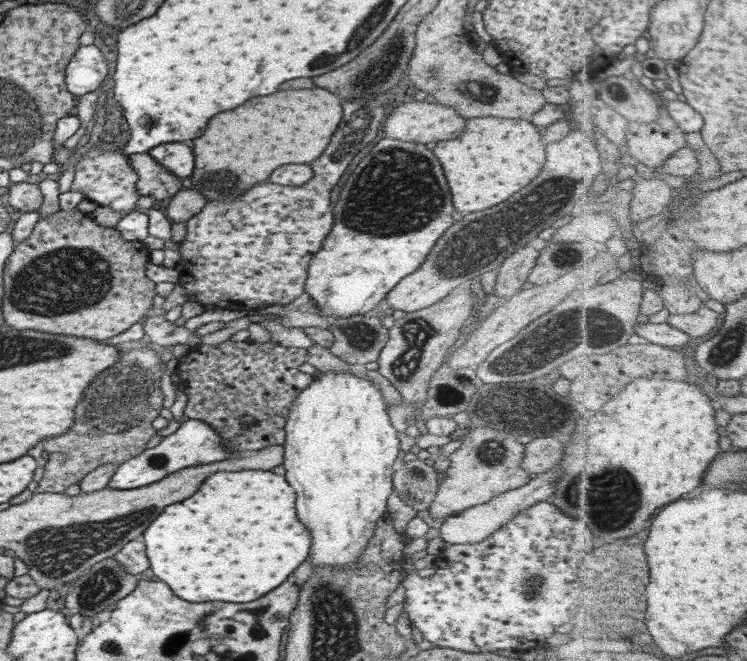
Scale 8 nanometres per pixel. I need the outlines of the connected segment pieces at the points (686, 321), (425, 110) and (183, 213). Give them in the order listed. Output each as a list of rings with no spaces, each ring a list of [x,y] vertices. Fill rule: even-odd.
[[[703,306],[697,312],[689,314],[669,314],[665,323],[670,324],[673,328],[678,328],[694,338],[707,336],[713,332],[713,328],[719,322],[719,313]]]
[[[409,102],[401,104],[391,110],[391,114],[385,118],[379,133],[380,137],[387,137],[395,140],[427,144],[427,142],[439,142],[439,140],[451,140],[463,132],[465,118],[459,118],[457,112],[449,106],[441,104],[429,104],[429,102]]]
[[[181,187],[171,196],[164,215],[171,223],[185,223],[205,204],[207,204],[207,200],[197,190],[193,190],[192,187]]]

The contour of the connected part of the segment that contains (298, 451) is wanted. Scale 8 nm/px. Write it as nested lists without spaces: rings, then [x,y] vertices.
[[[315,372],[311,384],[307,384],[305,388],[301,388],[301,392],[291,400],[283,432],[285,436],[281,444],[283,447],[282,465],[285,469],[285,480],[295,490],[295,496],[297,496],[297,500],[295,500],[297,520],[303,524],[303,528],[309,532],[309,538],[311,538],[309,564],[311,566],[319,566],[321,569],[351,569],[351,564],[363,554],[363,548],[367,546],[367,540],[373,536],[373,530],[378,518],[386,513],[387,498],[393,491],[393,462],[395,462],[395,458],[399,454],[399,443],[395,435],[396,430],[391,426],[388,418],[387,404],[383,402],[377,385],[373,384],[366,377],[359,378],[354,374],[347,374],[347,372]]]

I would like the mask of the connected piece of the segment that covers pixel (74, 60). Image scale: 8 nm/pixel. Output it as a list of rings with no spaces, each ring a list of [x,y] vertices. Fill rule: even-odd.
[[[93,44],[81,45],[75,50],[65,67],[64,81],[66,90],[78,97],[88,92],[98,92],[101,82],[103,82],[103,78],[107,74],[109,74],[109,68],[107,68],[105,58],[101,55],[101,50]]]

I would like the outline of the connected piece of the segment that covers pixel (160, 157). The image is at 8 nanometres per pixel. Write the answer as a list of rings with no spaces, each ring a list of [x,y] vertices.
[[[158,144],[146,154],[179,179],[190,176],[192,172],[193,154],[185,144]]]

